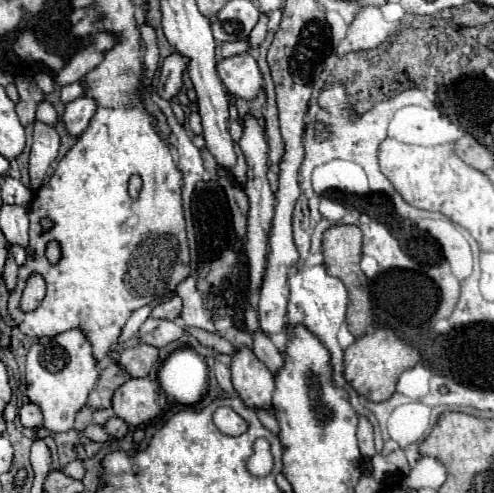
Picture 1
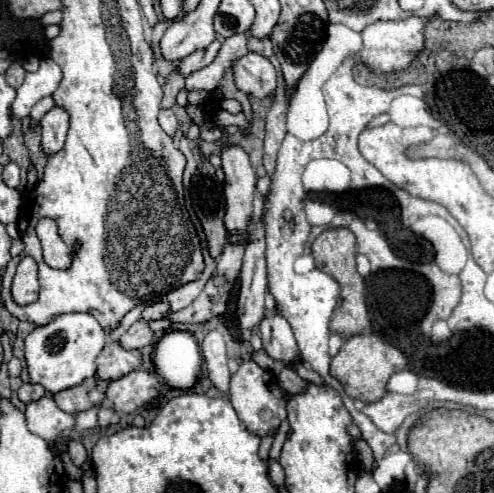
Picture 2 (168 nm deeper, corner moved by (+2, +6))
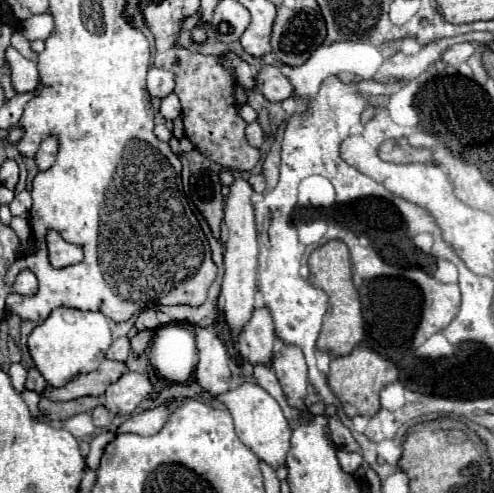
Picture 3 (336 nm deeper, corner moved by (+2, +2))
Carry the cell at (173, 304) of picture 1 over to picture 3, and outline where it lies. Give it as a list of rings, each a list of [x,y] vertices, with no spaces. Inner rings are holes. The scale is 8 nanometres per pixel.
[[[146,309],[138,315],[136,319],[136,329],[142,331],[142,329],[156,329],[160,323],[158,323],[158,317],[156,317],[156,309]]]

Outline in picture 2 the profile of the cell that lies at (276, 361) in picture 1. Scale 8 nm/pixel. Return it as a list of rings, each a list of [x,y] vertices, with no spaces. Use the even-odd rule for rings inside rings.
[[[282,369],[278,375],[278,383],[284,389],[284,393],[288,395],[298,395],[304,393],[308,387],[308,381],[304,381],[302,377],[298,377],[292,369]]]

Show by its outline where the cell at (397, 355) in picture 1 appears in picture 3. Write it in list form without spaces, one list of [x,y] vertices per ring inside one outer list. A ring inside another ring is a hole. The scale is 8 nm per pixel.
[[[356,347],[350,355],[342,355],[342,357],[334,357],[330,361],[330,371],[328,371],[328,385],[334,391],[334,395],[340,399],[344,411],[348,417],[354,415],[376,415],[380,409],[380,399],[378,393],[380,389],[384,389],[388,383],[400,381],[398,378],[398,369],[396,365],[378,355],[372,349],[366,347]]]

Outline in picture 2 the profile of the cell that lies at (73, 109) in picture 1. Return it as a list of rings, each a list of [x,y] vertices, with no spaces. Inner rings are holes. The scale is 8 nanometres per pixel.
[[[54,107],[52,111],[48,111],[42,121],[42,151],[46,155],[54,155],[64,147],[66,141],[66,133],[68,133],[68,125],[70,125],[70,117],[64,109]]]

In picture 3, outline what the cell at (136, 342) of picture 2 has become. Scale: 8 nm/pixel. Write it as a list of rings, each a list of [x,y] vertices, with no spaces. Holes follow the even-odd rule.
[[[120,337],[120,339],[116,339],[116,341],[110,345],[106,357],[108,357],[108,359],[114,359],[114,361],[126,361],[128,353],[130,353],[130,339],[128,339],[128,337]]]

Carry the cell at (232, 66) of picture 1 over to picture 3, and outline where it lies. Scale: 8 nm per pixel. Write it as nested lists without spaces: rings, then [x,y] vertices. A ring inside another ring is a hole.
[[[266,65],[266,67],[258,69],[254,89],[260,91],[264,95],[264,99],[268,99],[268,101],[284,101],[292,95],[290,81],[274,65]]]

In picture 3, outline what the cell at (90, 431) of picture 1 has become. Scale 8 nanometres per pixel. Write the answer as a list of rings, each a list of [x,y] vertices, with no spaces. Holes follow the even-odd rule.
[[[24,391],[24,403],[28,405],[28,409],[32,411],[34,417],[42,417],[40,409],[38,409],[38,401],[40,401],[40,395],[34,393],[34,391]]]

